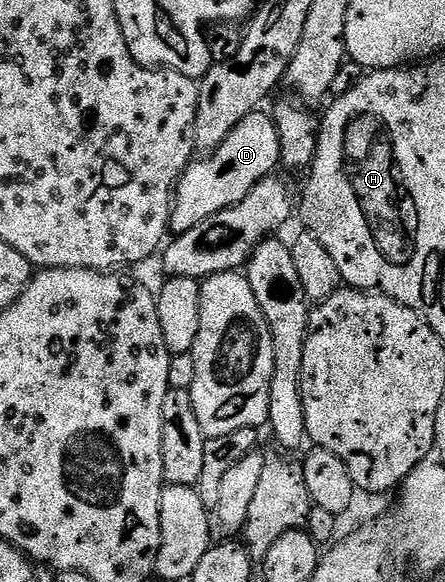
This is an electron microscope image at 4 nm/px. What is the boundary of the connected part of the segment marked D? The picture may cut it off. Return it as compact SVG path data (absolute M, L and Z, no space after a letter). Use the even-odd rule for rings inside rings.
M264 109L251 111L234 125L230 137L226 137L218 149L189 163L176 184L171 230L176 233L189 231L194 229L194 225L202 225L206 217L214 217L214 213L238 205L248 196L250 189L258 185L258 181L273 174L280 166L278 129L271 114Z

